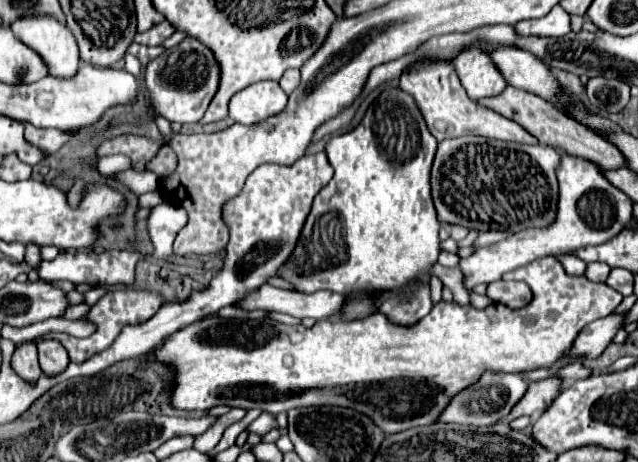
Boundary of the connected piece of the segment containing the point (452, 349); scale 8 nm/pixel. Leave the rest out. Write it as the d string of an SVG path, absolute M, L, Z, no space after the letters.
M556 257L536 259L526 267L506 273L502 279L528 283L534 293L530 305L522 311L510 311L500 303L476 309L472 305L458 305L456 301L440 299L432 311L414 325L392 323L378 311L376 315L358 321L320 319L308 329L272 319L252 321L208 317L172 333L154 357L176 369L176 389L172 397L172 405L176 409L202 411L216 405L228 405L262 409L278 415L294 407L334 405L366 415L386 435L400 433L418 425L436 423L450 401L460 391L476 383L476 379L480 379L486 371L526 373L540 367L552 367L572 349L578 333L588 323L610 315L622 303L622 295L616 289L606 283L592 283L584 275L568 275Z

